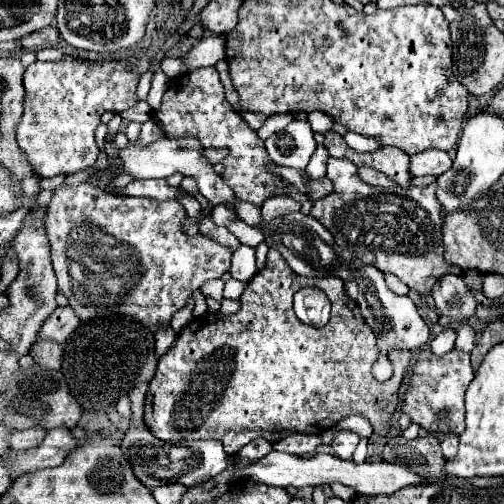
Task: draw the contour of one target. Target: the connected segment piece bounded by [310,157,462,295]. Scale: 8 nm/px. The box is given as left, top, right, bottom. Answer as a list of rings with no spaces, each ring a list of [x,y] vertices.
[[[330,157],[326,167],[334,191],[318,199],[310,215],[328,227],[338,247],[374,263],[384,273],[394,273],[422,295],[430,293],[442,275],[462,273],[460,267],[448,265],[442,257],[442,209],[436,199],[436,183],[428,187],[374,187],[358,177],[358,167],[348,159]]]

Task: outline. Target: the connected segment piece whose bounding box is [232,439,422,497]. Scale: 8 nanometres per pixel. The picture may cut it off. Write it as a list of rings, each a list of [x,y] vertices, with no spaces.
[[[362,439],[354,451],[354,461],[344,461],[344,459],[336,459],[334,455],[326,455],[326,453],[318,453],[316,457],[296,457],[296,455],[290,455],[290,453],[282,453],[282,451],[272,451],[270,455],[266,455],[264,459],[260,459],[258,463],[252,463],[248,467],[236,467],[236,457],[232,457],[232,471],[236,477],[250,477],[254,481],[260,481],[260,483],[266,483],[266,485],[274,485],[274,487],[308,487],[308,485],[326,485],[326,483],[342,483],[342,485],[350,485],[354,487],[360,495],[380,495],[380,493],[386,493],[390,495],[392,491],[398,491],[402,487],[408,487],[408,485],[418,485],[422,479],[412,473],[408,467],[400,467],[400,465],[392,465],[392,463],[386,463],[386,461],[380,461],[380,463],[366,463],[366,445],[368,441]]]

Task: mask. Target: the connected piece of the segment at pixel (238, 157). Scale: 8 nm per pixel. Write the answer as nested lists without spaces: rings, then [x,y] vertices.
[[[200,67],[184,73],[168,83],[160,111],[154,115],[168,137],[194,135],[200,139],[202,147],[226,147],[228,157],[224,163],[224,181],[232,187],[240,201],[250,201],[262,205],[264,199],[274,195],[286,195],[278,185],[282,177],[272,175],[264,165],[268,163],[268,153],[264,143],[248,127],[248,123],[238,115],[224,97],[224,87],[220,83],[218,71],[214,67]]]

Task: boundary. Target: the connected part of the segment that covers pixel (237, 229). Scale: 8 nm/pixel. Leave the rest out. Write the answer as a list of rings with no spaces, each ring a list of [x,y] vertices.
[[[228,221],[226,227],[240,239],[242,245],[258,247],[260,241],[264,241],[262,231],[258,231],[256,227],[250,227],[250,225],[246,225],[246,223],[240,223],[240,221]]]

